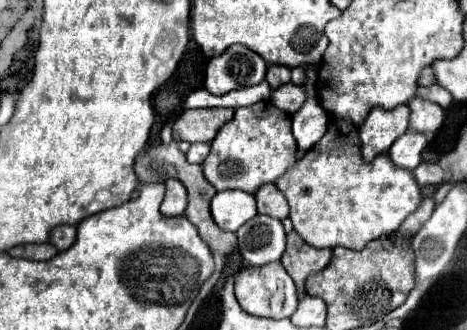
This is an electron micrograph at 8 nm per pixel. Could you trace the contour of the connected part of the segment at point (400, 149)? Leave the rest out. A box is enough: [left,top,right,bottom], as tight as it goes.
[390,129,426,169]

